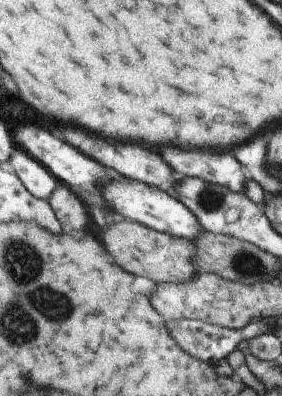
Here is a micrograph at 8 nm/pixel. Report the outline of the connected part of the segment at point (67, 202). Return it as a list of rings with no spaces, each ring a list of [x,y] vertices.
[[[58,182],[46,201],[60,225],[67,223],[73,230],[83,230],[89,214],[87,207],[65,184]]]

